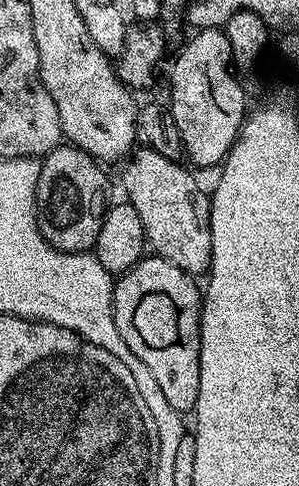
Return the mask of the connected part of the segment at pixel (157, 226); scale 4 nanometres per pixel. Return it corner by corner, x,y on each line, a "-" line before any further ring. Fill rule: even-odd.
144,144
130,155
127,164
123,170
123,190
127,193
124,195
126,201
137,208
137,216
141,216
147,246
155,249
152,251
158,257
177,264
182,270
210,271
213,240
208,191
199,187
198,180
182,161
166,159

